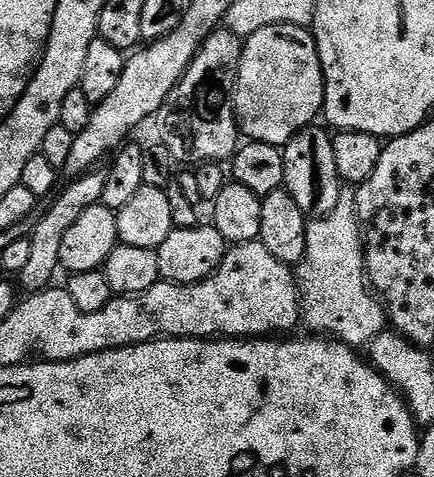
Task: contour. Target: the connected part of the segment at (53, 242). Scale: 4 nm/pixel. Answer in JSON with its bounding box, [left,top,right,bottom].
[17,168,107,294]

